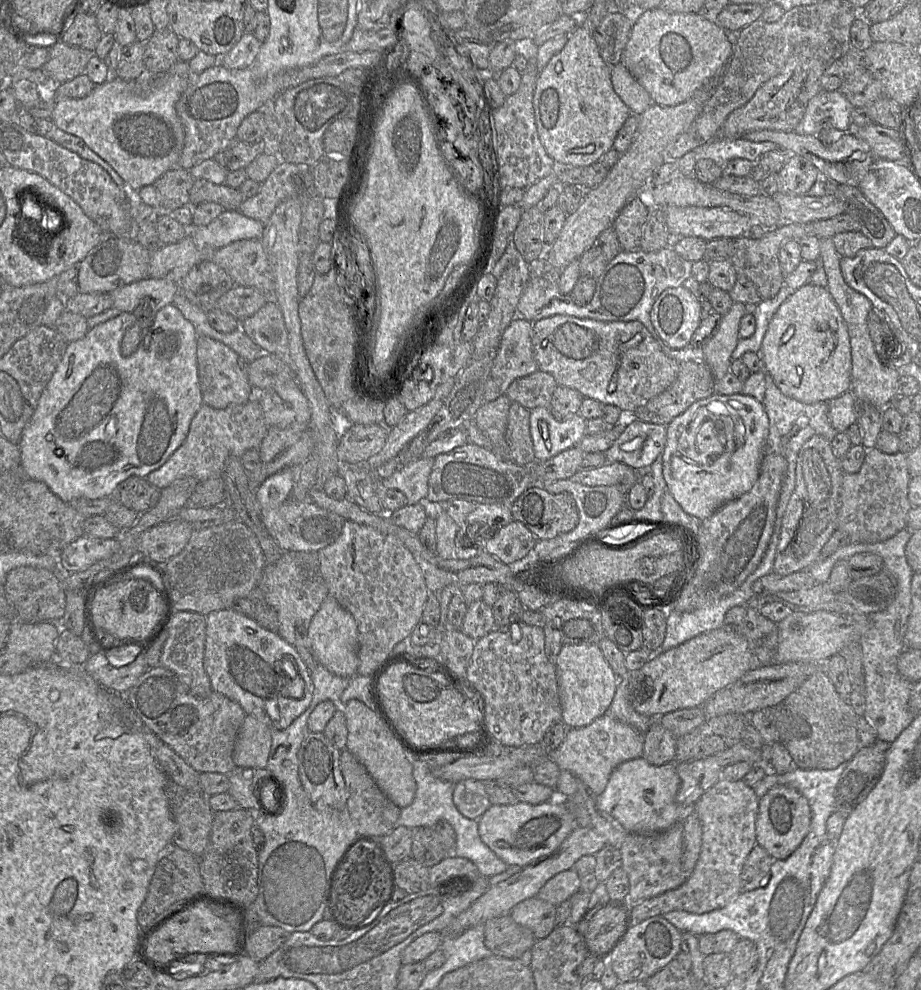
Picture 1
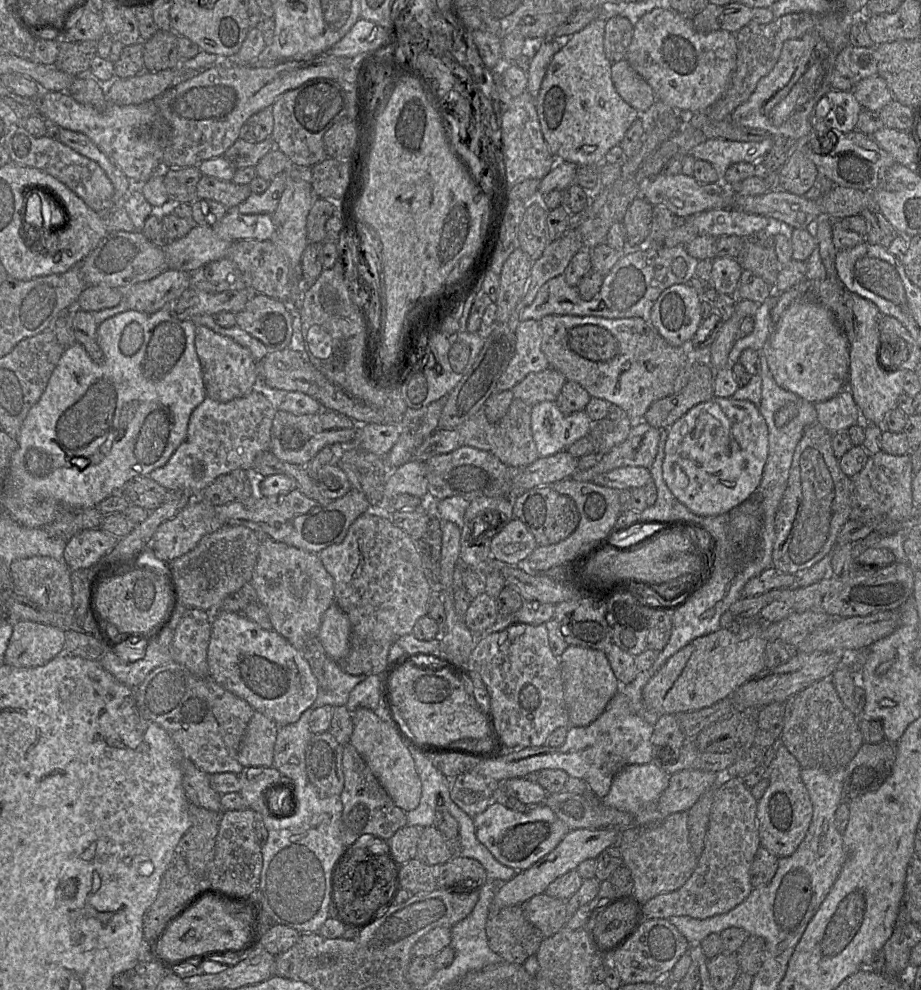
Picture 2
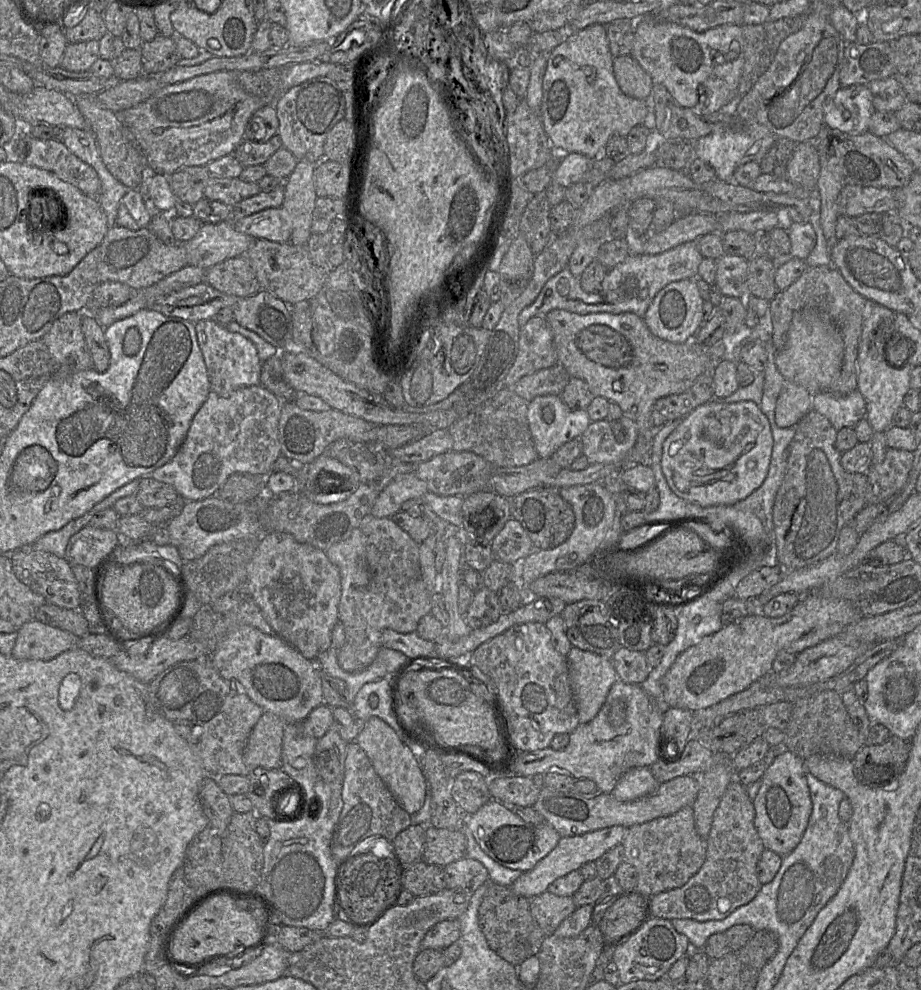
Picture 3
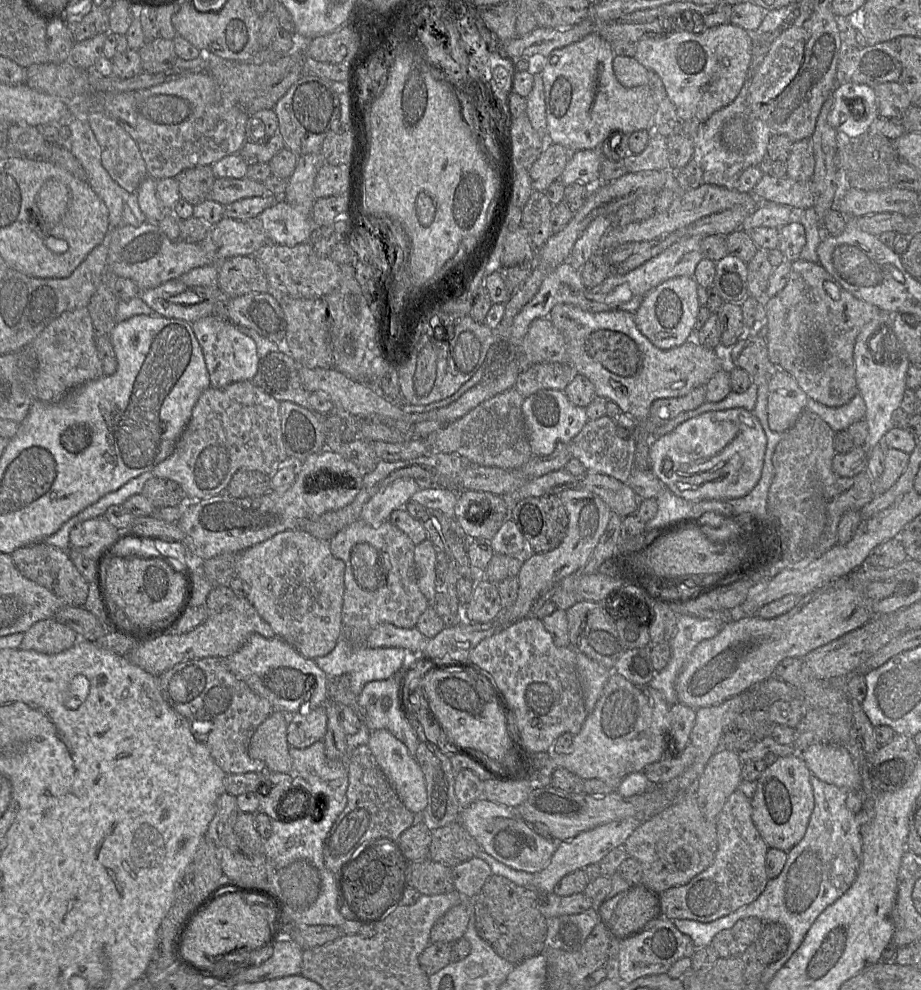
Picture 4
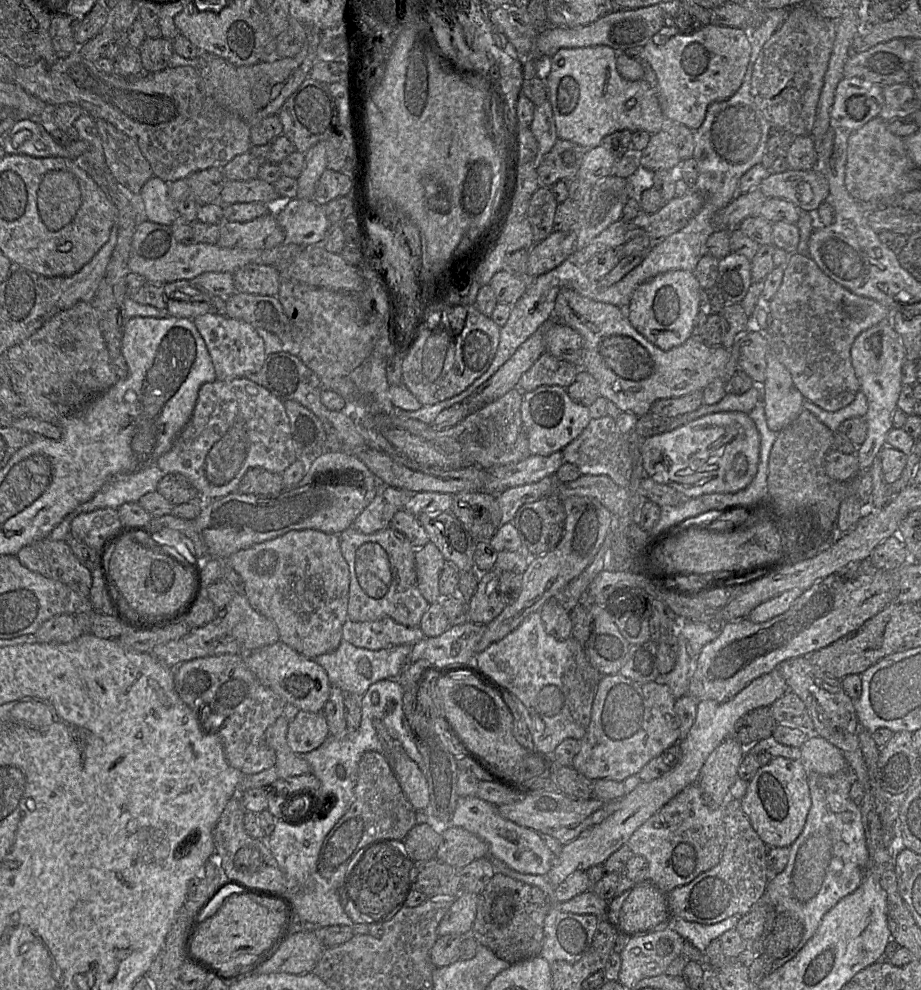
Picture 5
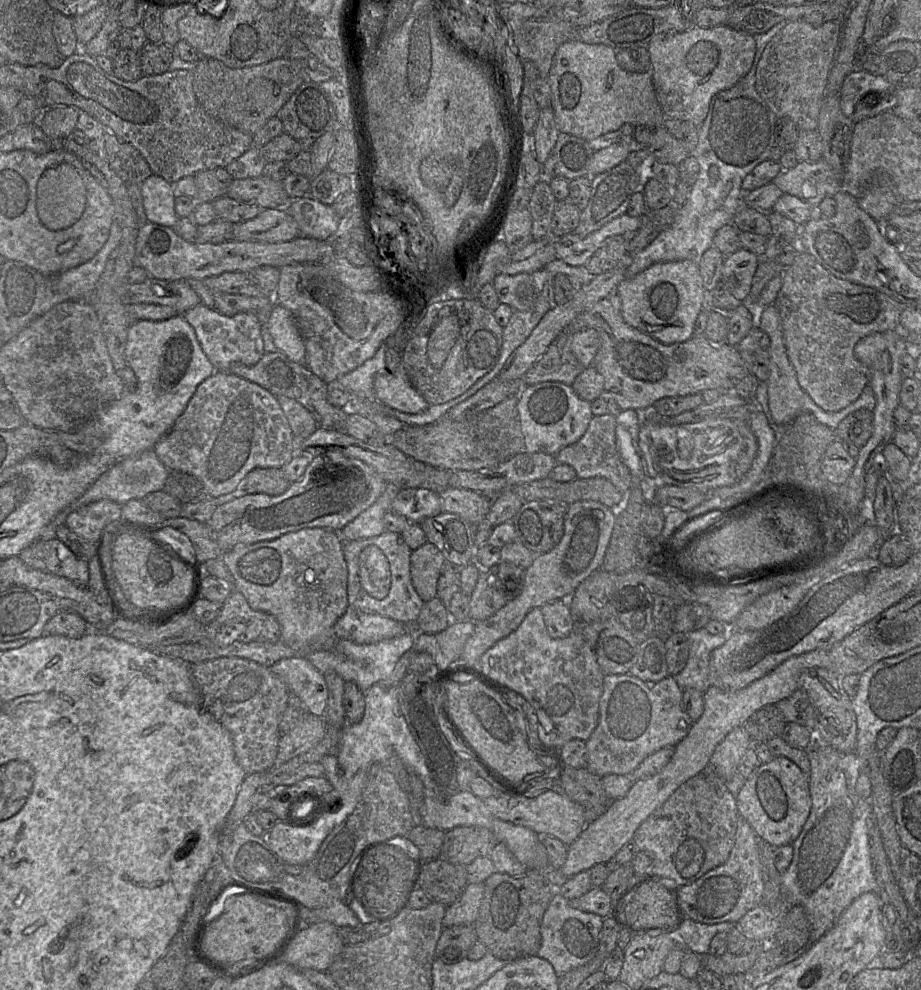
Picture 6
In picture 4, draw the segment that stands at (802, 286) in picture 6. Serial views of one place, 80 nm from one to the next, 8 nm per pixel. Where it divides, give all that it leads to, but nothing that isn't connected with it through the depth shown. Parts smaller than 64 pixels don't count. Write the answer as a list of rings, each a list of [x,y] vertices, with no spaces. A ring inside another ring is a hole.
[[[801,258],[792,262],[786,286],[775,296],[765,298],[765,309],[768,318],[765,337],[772,364],[792,375],[809,398],[829,407],[848,403],[858,393],[854,362],[857,336],[880,309],[844,289],[819,262]]]

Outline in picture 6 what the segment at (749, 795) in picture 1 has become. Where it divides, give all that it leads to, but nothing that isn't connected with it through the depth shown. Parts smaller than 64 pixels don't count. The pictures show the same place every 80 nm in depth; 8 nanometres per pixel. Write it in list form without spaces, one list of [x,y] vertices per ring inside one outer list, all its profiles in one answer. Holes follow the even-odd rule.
[[[744,818],[737,825],[735,843],[728,860],[708,871],[689,885],[671,890],[681,920],[691,919],[704,924],[738,921],[762,903],[764,882],[758,852],[758,835]]]

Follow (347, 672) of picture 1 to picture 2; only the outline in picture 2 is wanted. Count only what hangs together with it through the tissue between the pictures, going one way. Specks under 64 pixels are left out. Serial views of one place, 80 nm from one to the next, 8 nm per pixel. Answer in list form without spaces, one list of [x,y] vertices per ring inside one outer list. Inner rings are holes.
[[[332,603],[322,616],[317,633],[328,658],[340,661],[350,652],[351,624],[348,616]]]

